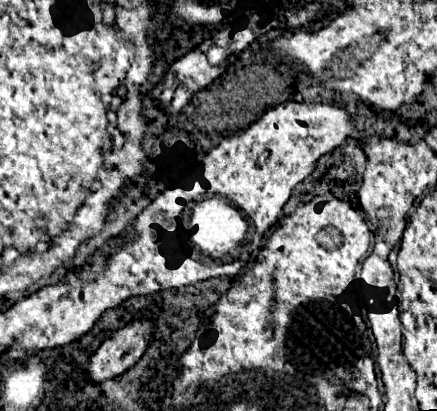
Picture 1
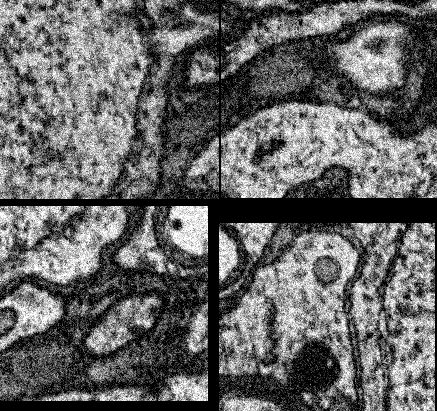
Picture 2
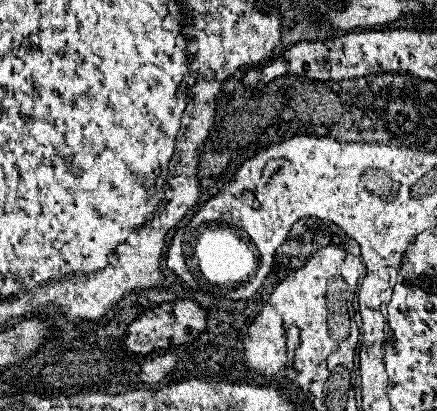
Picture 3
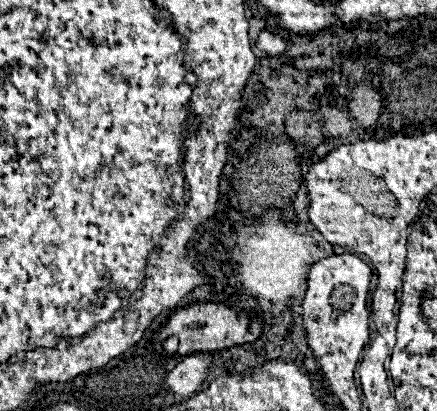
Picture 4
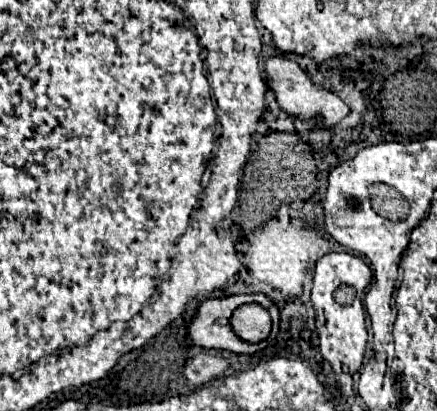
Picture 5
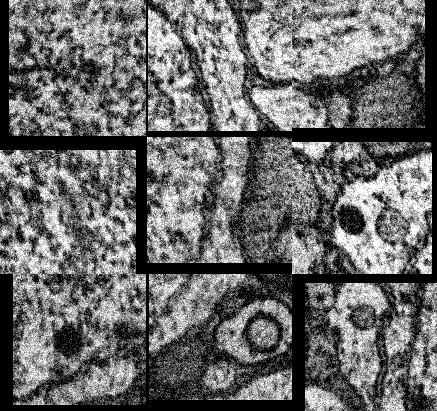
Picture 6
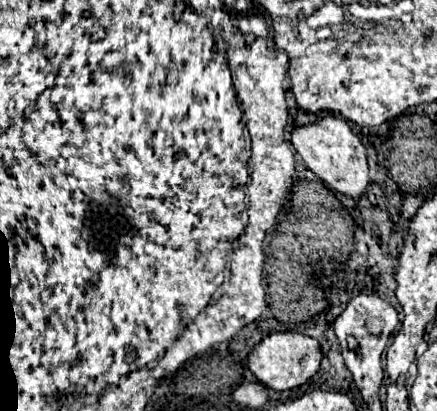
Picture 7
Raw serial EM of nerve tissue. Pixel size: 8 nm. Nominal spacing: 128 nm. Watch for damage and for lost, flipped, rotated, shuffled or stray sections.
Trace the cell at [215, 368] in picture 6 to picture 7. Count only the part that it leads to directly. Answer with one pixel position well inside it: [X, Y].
[250, 395]

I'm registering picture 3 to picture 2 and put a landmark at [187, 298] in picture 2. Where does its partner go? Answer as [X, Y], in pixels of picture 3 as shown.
[205, 320]

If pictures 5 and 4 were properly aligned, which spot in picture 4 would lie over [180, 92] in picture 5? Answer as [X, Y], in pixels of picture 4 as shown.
[172, 96]

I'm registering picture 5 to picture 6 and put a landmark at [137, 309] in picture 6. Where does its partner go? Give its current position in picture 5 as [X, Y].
[127, 294]

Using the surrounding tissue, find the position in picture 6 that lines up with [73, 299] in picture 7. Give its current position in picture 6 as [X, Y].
[59, 288]

